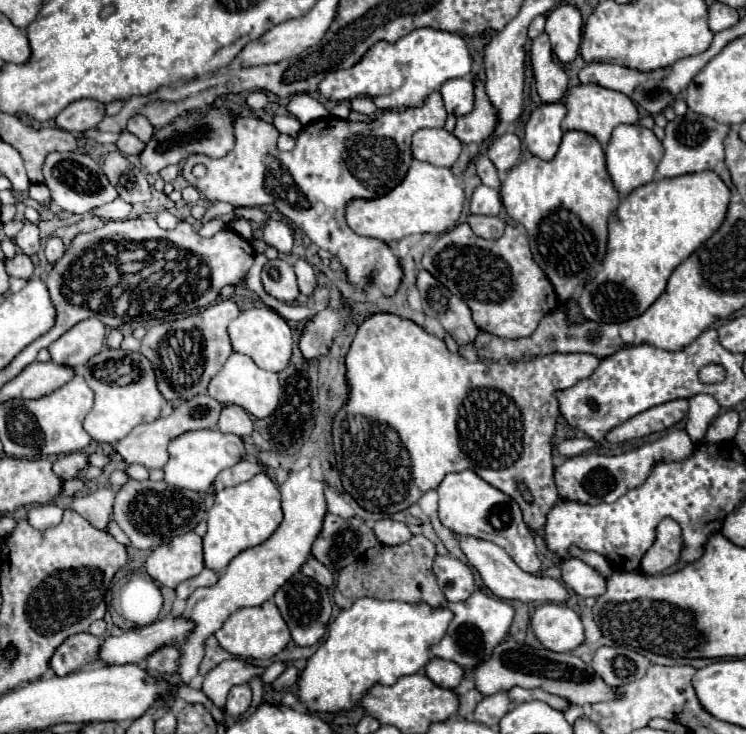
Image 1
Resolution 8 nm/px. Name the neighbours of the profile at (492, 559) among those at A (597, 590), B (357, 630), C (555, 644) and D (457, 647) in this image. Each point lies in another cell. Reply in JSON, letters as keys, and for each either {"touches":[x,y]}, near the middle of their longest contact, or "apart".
{"A":{"touches":[565,585]},"B":"apart","C":{"touches":[552,601]},"D":{"touches":[495,595]}}

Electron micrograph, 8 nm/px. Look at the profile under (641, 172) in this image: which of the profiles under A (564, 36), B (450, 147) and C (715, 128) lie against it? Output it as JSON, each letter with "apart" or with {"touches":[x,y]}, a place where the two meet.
{"A":"apart","B":"apart","C":{"touches":[661,159]}}

